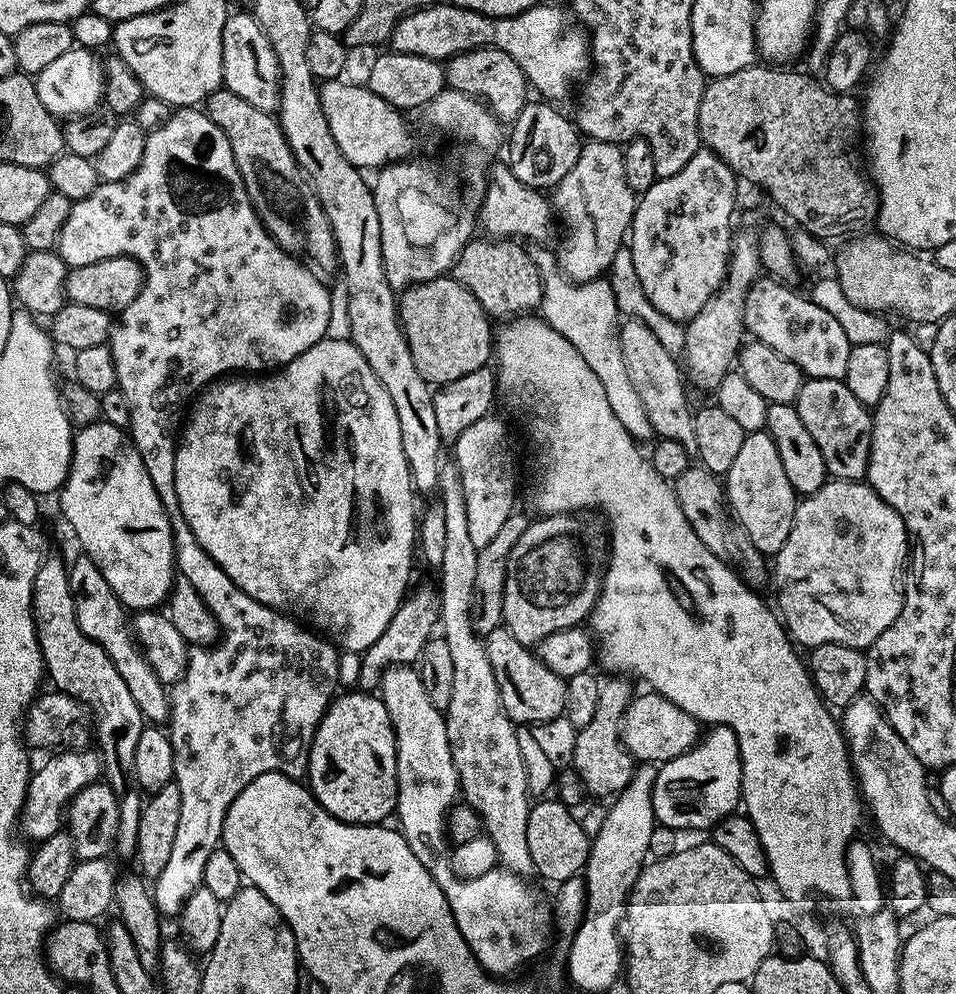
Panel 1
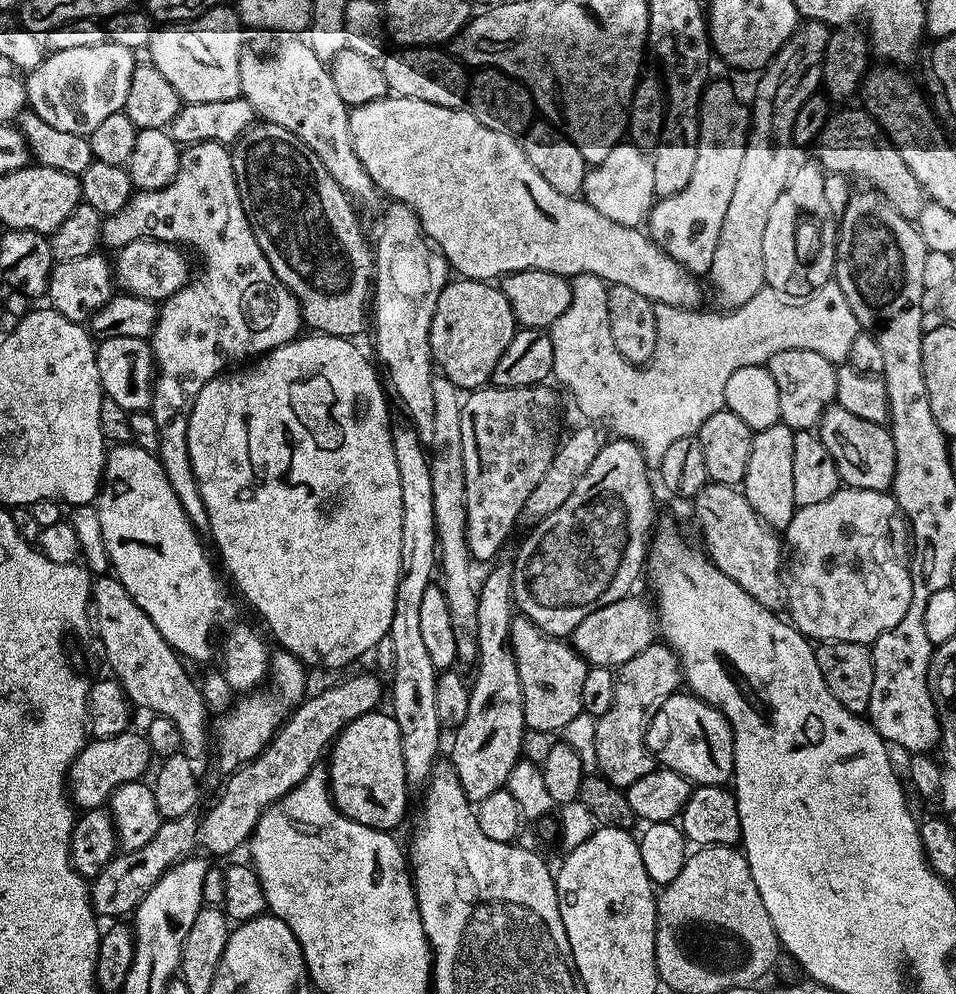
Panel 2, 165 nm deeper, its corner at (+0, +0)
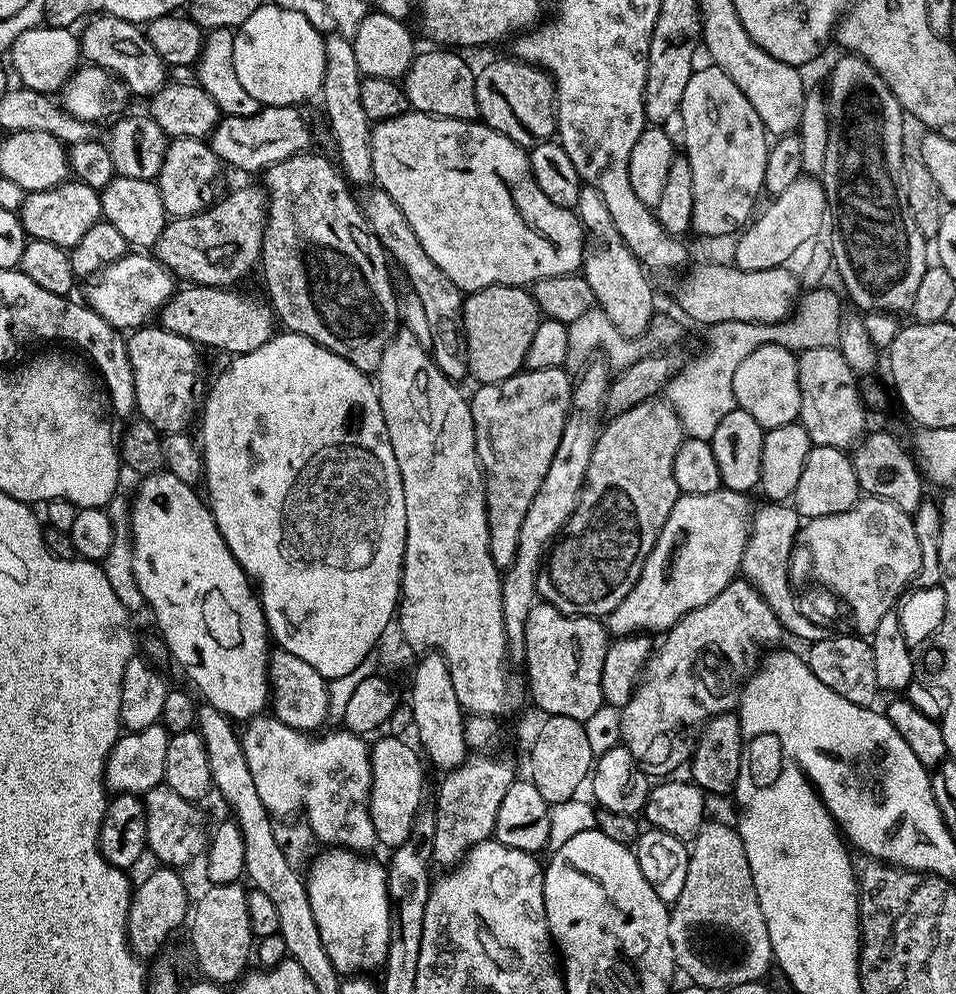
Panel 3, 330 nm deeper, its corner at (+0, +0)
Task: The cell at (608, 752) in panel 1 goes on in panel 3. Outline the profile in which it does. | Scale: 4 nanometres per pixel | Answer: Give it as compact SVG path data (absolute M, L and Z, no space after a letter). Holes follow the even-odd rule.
M743 578L732 580L730 586L726 586L726 590L718 594L718 598L714 598L714 602L706 602L706 606L698 610L690 610L690 614L683 616L675 626L668 629L661 644L659 641L630 702L619 709L619 743L653 777L664 778L675 773L672 772L675 768L680 768L683 764L685 767L691 761L694 751L694 732L691 732L691 728L699 730L714 717L733 711L739 705L744 681L756 671L762 653L775 649L779 645L776 643L785 639L785 636L784 628L778 622L774 610L766 606L766 598L758 594L754 585Z

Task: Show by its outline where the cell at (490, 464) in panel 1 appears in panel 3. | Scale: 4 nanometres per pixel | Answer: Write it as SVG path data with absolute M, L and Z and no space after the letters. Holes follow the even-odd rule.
M564 368L521 370L502 382L479 385L475 389L477 392L471 393L470 396L476 449L486 486L490 556L494 558L494 566L501 570L509 568L514 562L514 554L518 554L518 534L522 530L526 510L530 510L530 502L534 502L534 494L538 494L538 486L542 486L546 470L550 470L550 461L554 459L554 450L558 450L558 441L562 438L562 430L566 426L566 418L572 408L574 380L566 373Z

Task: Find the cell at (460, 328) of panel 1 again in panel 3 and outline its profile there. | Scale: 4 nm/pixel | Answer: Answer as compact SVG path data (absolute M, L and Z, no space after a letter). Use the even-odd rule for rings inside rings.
M495 284L467 293L460 313L464 323L468 371L477 385L502 382L524 368L526 350L530 350L530 341L542 319L540 308L527 287Z

